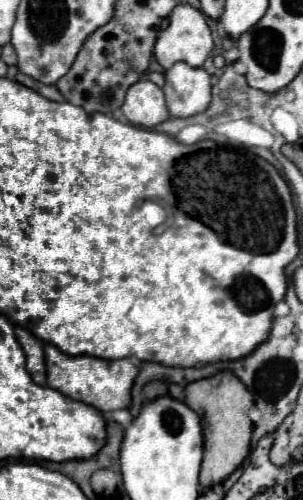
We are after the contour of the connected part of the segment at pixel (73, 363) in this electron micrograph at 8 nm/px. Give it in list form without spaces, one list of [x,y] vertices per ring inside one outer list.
[[[47,344],[45,364],[47,364],[47,386],[59,390],[63,396],[95,406],[103,414],[119,408],[129,408],[131,404],[131,388],[139,374],[139,364],[131,358],[101,360],[93,356],[65,356],[57,346]]]

